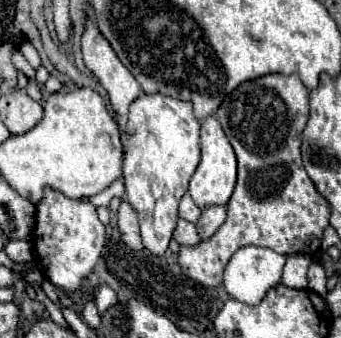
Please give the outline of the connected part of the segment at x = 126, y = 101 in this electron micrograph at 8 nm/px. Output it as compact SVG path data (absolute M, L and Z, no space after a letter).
M86 17L84 23L84 33L82 33L82 55L84 55L84 63L86 67L96 75L96 79L104 85L104 89L110 95L110 105L114 107L114 113L124 119L128 115L130 103L134 103L134 99L138 99L138 95L142 93L138 81L134 79L134 75L120 63L118 55L114 53L114 49L110 47L110 43L106 43L104 35L98 31L98 25L94 23L94 19Z

